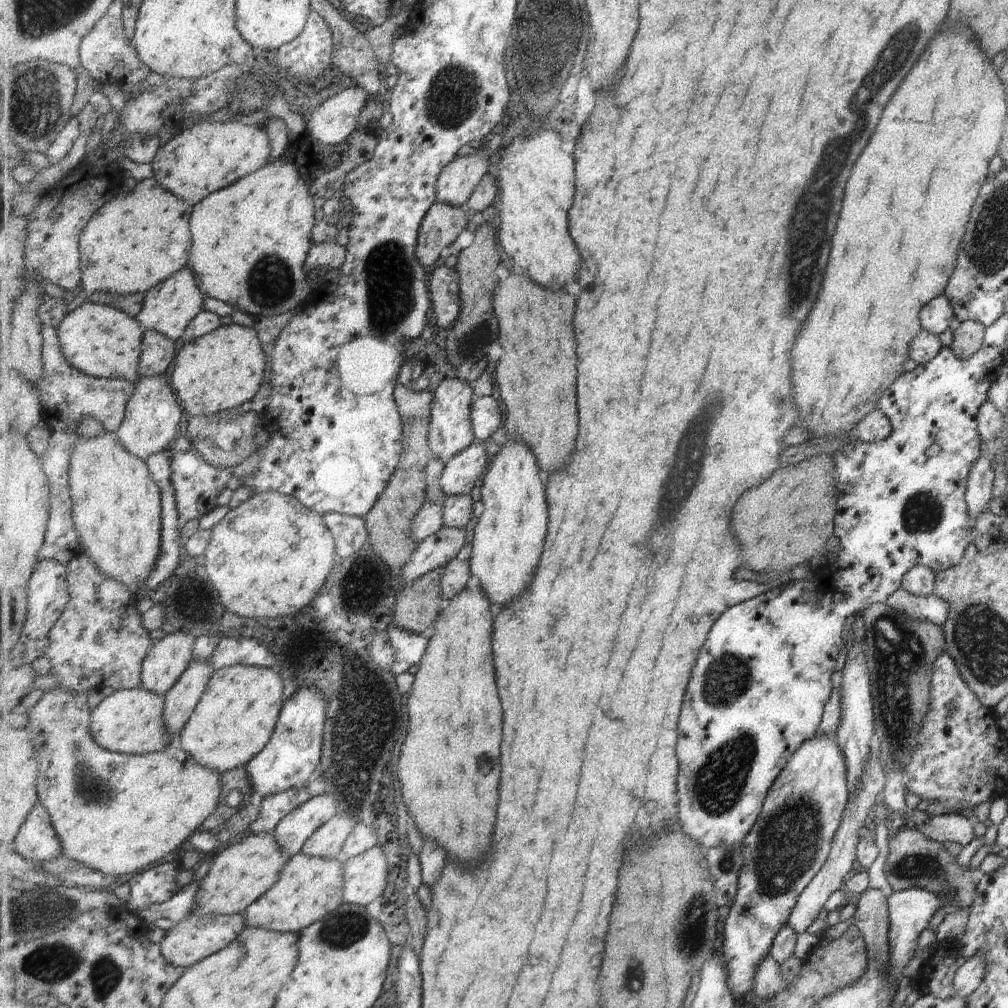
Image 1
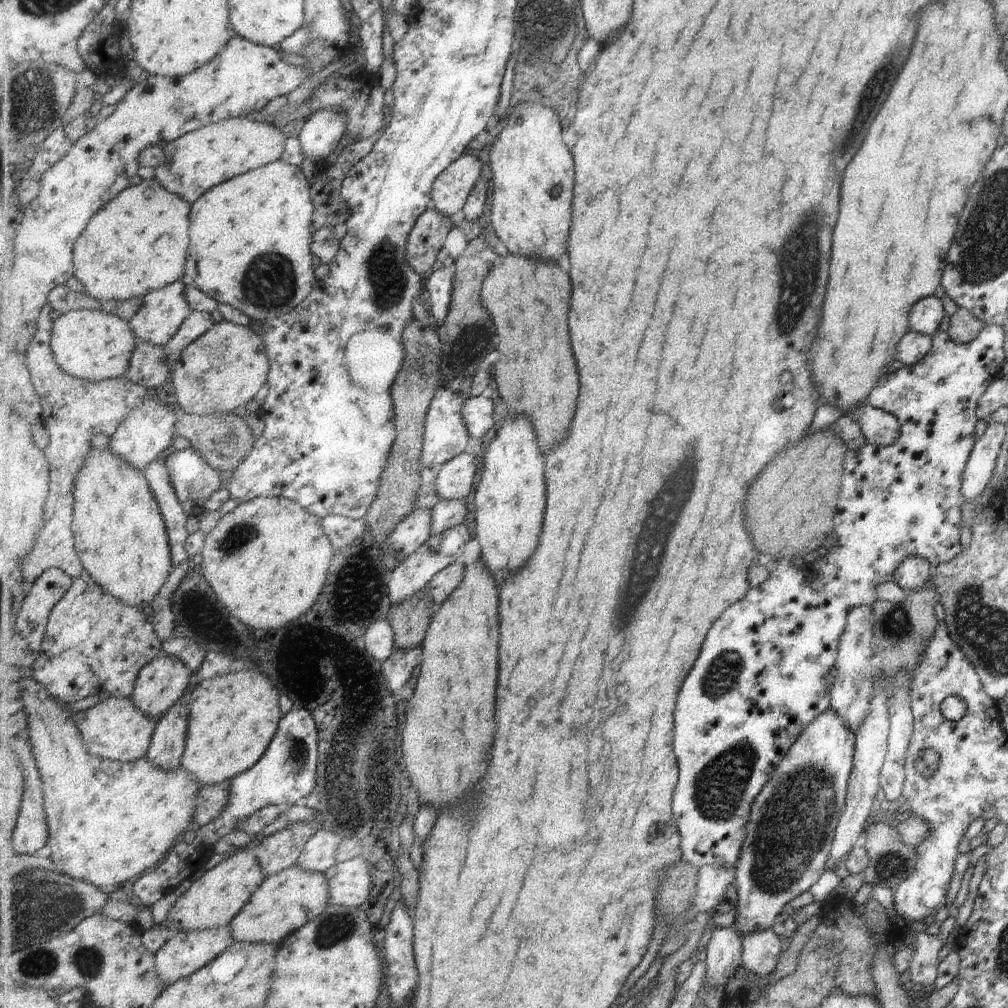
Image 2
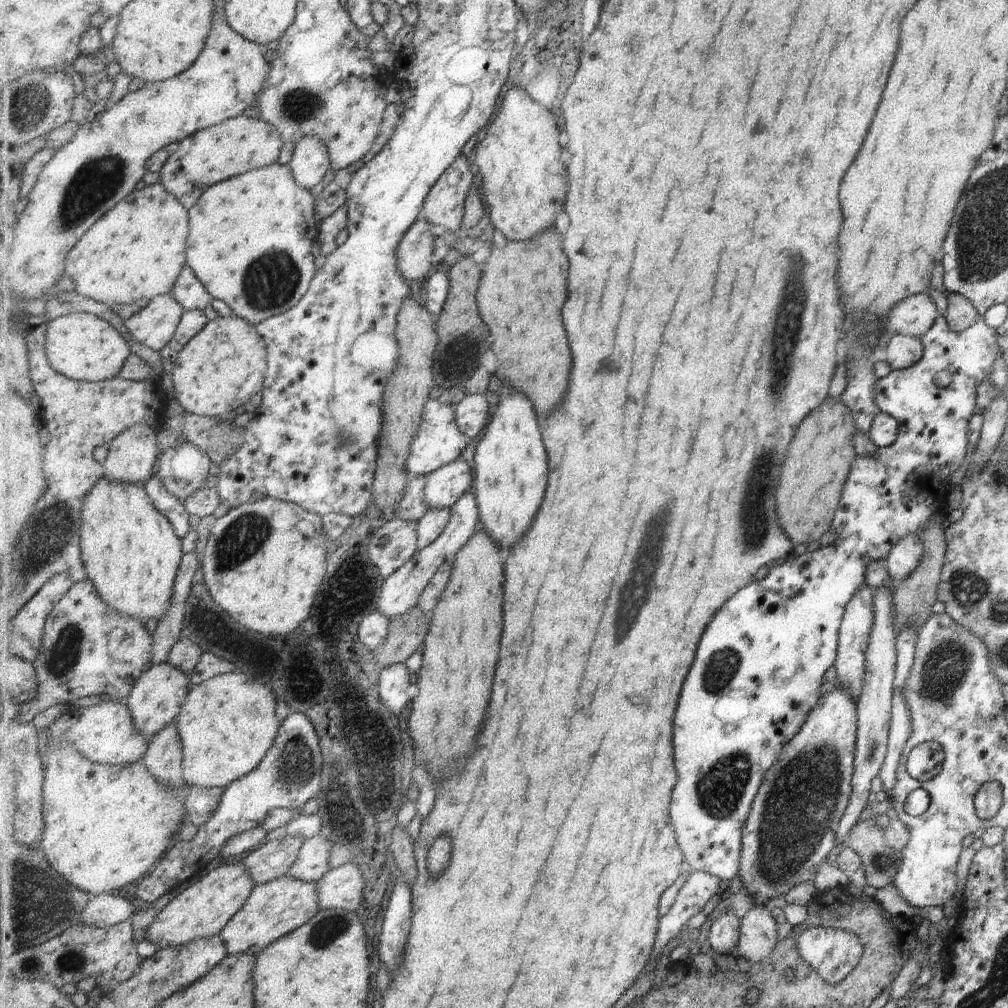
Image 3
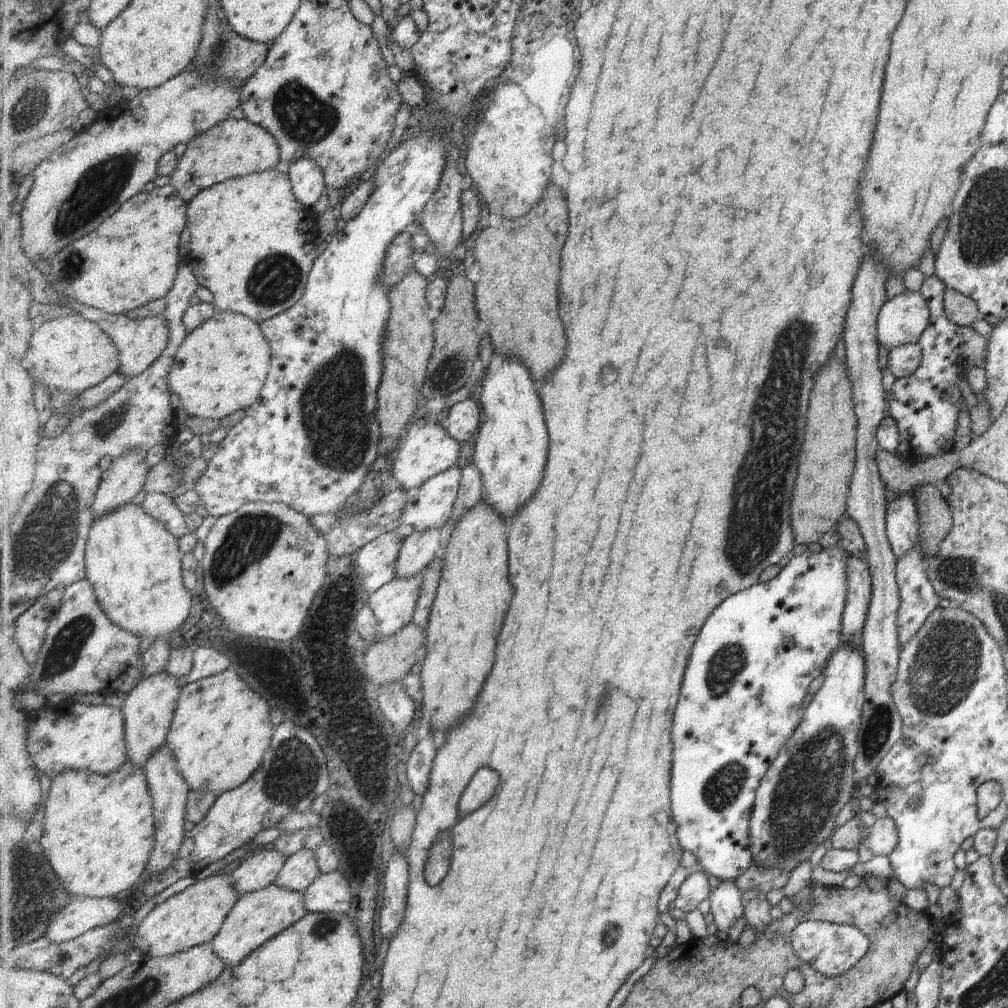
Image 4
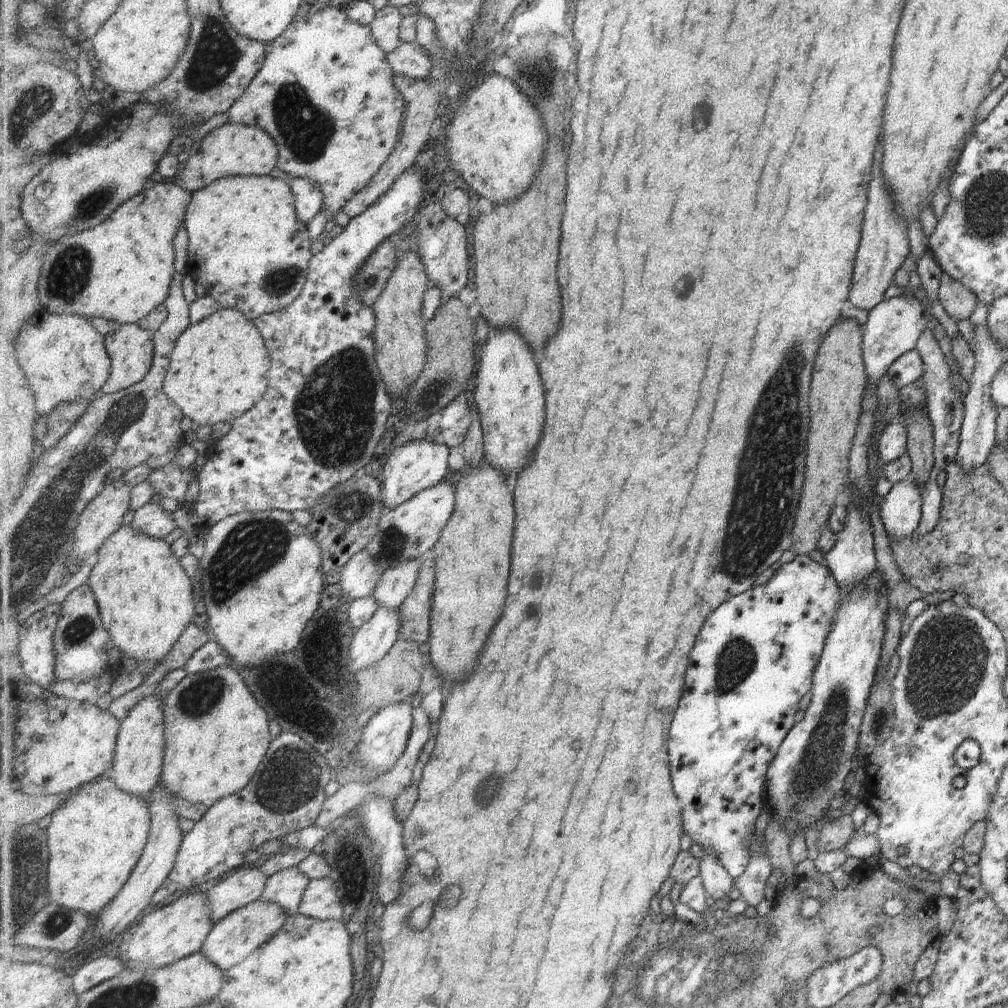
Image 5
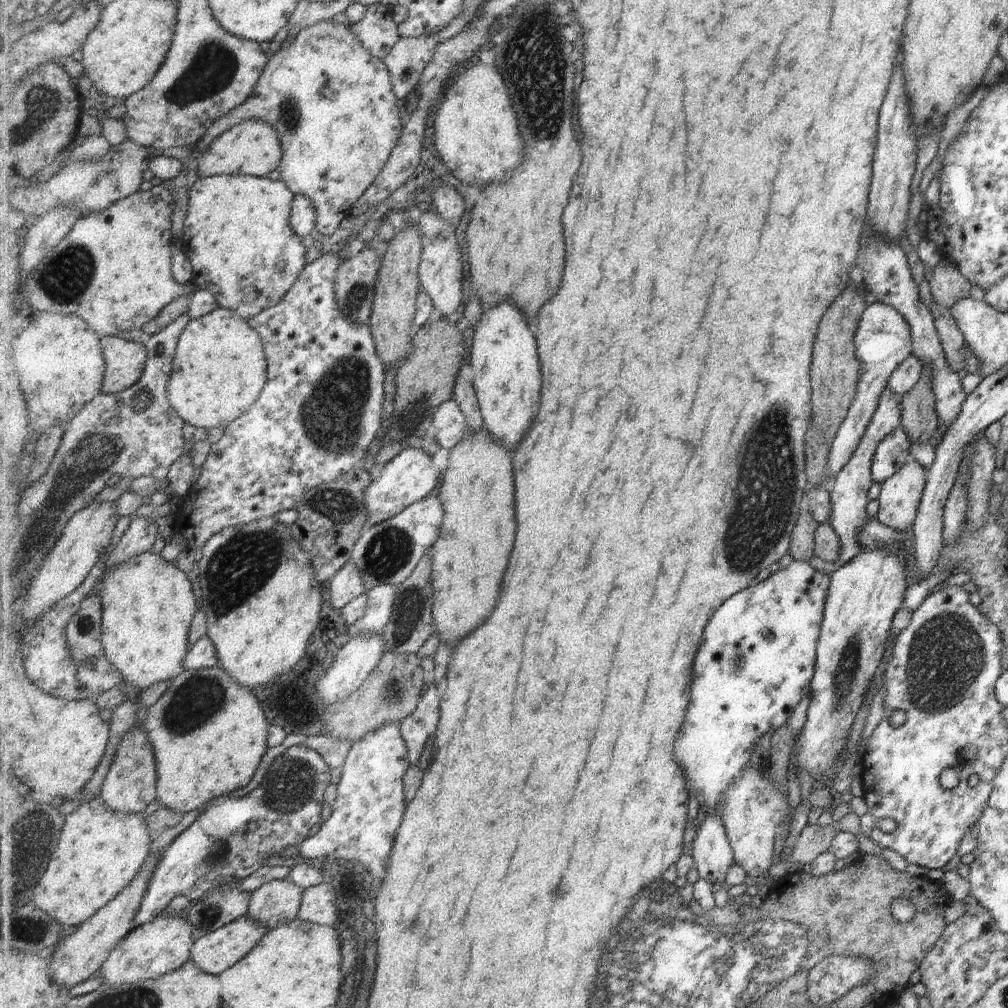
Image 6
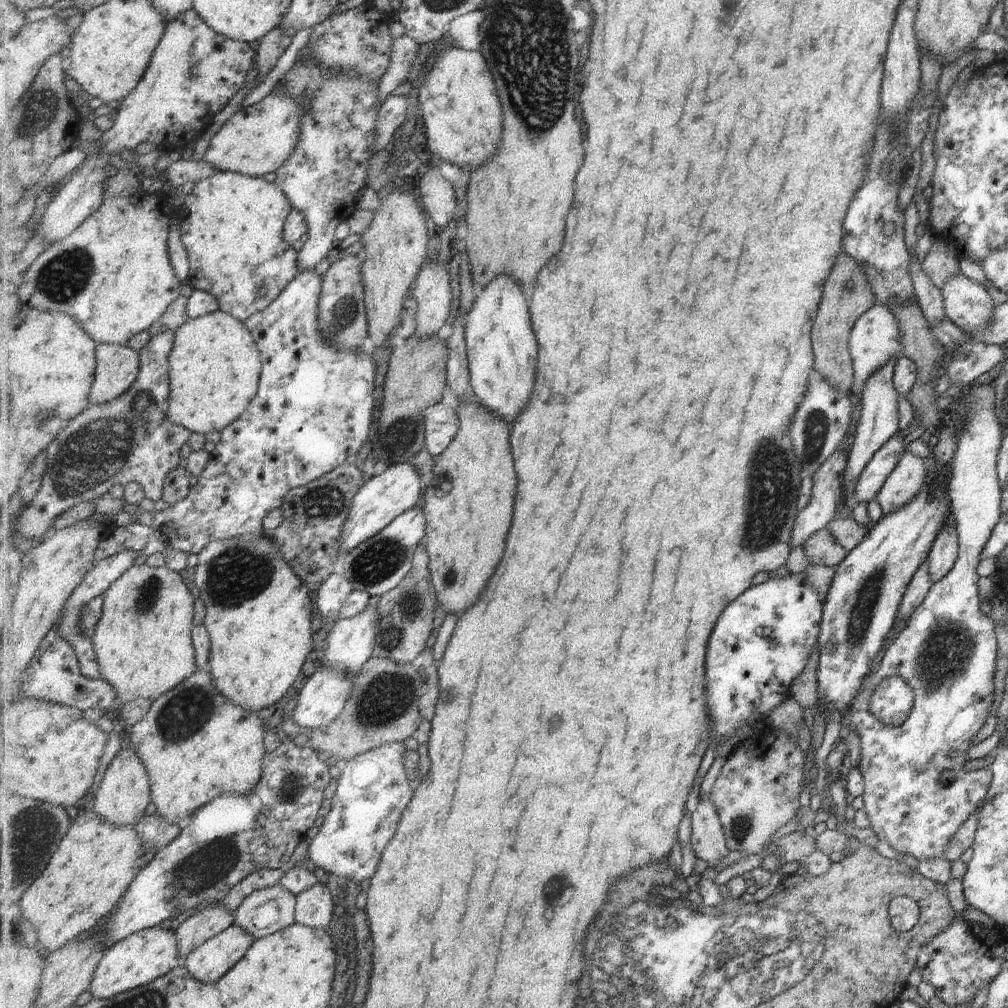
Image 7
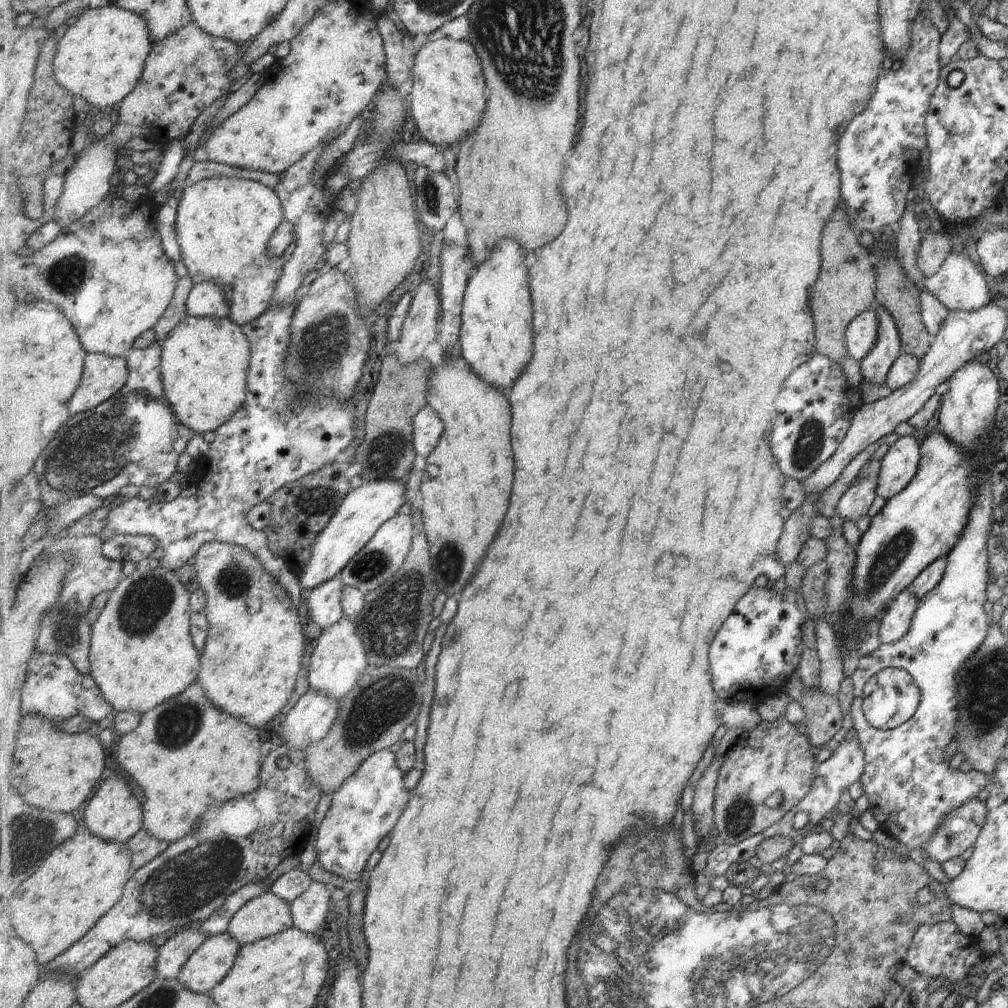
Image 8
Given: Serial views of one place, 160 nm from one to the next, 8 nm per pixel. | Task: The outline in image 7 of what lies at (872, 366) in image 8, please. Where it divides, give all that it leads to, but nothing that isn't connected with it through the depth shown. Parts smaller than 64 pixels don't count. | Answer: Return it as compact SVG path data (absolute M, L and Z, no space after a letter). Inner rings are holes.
M895 359L887 364L884 364L880 369L871 373L868 376L866 383L862 390L860 398L861 410L860 417L857 420L855 435L853 442L846 454L846 465L844 466L844 473L842 474L840 488L842 489L843 504L848 508L853 505L851 496L854 494L854 484L859 476L859 473L865 468L869 459L886 440L898 432L897 428L897 398L899 395L895 392L892 385L892 370Z

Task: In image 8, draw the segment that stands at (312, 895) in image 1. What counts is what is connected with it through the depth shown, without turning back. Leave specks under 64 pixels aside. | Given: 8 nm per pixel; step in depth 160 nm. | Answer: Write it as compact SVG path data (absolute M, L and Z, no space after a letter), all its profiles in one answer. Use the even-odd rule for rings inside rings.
M226 933L209 937L187 961L178 979L193 992L209 993L230 974L242 944Z

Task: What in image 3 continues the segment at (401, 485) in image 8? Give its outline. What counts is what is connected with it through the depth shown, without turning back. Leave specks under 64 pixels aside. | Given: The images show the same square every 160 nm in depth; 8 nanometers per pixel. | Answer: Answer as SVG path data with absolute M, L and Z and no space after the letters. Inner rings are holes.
M431 398L426 402L423 414L418 435L415 437L410 458L407 459L406 464L412 478L423 475L429 476L432 472L443 468L443 466L461 459L461 454L465 452L468 445L468 439L459 428L454 405Z

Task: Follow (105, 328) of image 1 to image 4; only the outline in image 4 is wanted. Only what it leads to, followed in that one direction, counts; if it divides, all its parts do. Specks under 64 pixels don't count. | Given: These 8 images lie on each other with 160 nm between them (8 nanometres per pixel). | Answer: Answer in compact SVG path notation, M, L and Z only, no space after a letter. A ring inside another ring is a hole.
M79 314L59 317L35 327L30 346L23 350L22 361L28 363L34 379L46 387L50 395L53 391L82 393L107 380L121 368L121 356L114 340L95 321Z

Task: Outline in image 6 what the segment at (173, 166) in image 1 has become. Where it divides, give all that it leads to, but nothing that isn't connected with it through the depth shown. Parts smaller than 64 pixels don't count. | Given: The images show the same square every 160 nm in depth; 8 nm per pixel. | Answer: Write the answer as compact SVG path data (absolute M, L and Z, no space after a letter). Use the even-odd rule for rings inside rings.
M251 119L229 129L213 142L207 156L198 162L198 177L239 174L268 177L273 170L278 170L283 155L282 141L275 127L262 120Z

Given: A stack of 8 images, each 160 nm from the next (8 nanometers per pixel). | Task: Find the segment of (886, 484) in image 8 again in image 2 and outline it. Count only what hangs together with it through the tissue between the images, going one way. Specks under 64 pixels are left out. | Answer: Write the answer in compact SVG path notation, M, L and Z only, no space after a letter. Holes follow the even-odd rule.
M910 555L895 567L893 582L904 591L917 591L931 580L931 566L927 560Z

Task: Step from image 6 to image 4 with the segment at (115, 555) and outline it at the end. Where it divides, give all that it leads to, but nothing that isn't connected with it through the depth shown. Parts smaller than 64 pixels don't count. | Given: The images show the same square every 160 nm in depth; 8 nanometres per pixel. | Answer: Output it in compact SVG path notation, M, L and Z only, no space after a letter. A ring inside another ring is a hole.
M152 492L144 494L140 500L143 508L158 521L161 521L177 538L190 532L185 516L165 493Z

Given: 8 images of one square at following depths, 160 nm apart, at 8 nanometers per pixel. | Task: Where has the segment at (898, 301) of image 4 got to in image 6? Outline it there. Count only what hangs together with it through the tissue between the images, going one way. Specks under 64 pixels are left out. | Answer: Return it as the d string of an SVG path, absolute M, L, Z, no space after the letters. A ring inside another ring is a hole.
M876 300L871 305L866 306L865 310L863 310L863 312L861 313L856 331L854 332L853 345L854 345L854 355L856 356L856 359L858 360L858 363L859 363L859 366L858 366L859 367L859 370L858 370L859 371L859 376L858 376L858 379L857 379L857 382L856 382L856 389L855 389L855 392L854 392L853 404L851 404L851 406L849 407L849 410L846 412L846 418L845 418L845 420L843 420L842 426L838 428L838 432L836 433L836 435L834 436L834 440L832 441L832 450L830 452L830 471L828 472L828 482L830 483L830 485L828 485L828 487L826 487L827 490L829 490L829 486L831 486L831 482L835 478L835 474L837 474L837 471L849 460L849 458L851 458L851 454L853 454L853 451L857 448L857 445L859 444L860 438L863 436L863 434L865 434L865 429L867 428L867 425L869 424L869 421L871 420L872 414L875 412L875 409L876 409L876 406L877 406L877 403L878 403L879 395L883 392L883 389L886 387L886 382L888 381L888 378L890 377L890 374L896 369L897 365L901 364L905 360L905 358L907 358L907 356L910 355L910 346L911 346L910 330L909 330L909 327L907 326L906 320L893 307L890 307L889 305L886 305L885 303L880 303L879 301Z

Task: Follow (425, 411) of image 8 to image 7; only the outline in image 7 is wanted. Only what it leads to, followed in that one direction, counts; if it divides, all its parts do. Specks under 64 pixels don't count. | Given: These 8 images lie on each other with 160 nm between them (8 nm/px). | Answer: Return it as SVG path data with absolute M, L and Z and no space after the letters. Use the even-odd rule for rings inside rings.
M437 403L426 410L426 450L431 456L445 452L460 429L458 412L445 404Z

